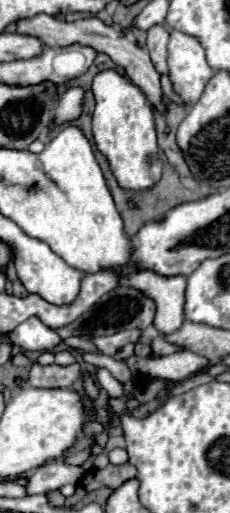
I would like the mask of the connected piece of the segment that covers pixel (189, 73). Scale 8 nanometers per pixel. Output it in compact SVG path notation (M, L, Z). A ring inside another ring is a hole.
M170 31L168 67L176 93L188 103L196 103L200 99L206 83L214 75L198 37L182 31Z

